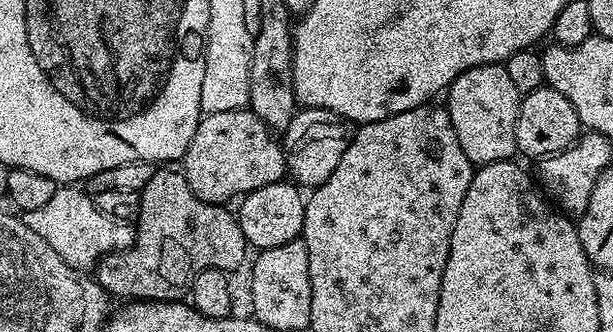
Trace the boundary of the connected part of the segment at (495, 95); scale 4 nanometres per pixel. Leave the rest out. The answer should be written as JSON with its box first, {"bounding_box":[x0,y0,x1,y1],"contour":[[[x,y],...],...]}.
{"bounding_box":[444,63,520,164],"contour":[[[505,63],[480,64],[464,70],[449,84],[444,99],[450,125],[460,142],[460,150],[464,150],[471,164],[494,164],[515,155],[514,135],[520,93],[516,86],[512,86],[512,78],[508,78]]]}

